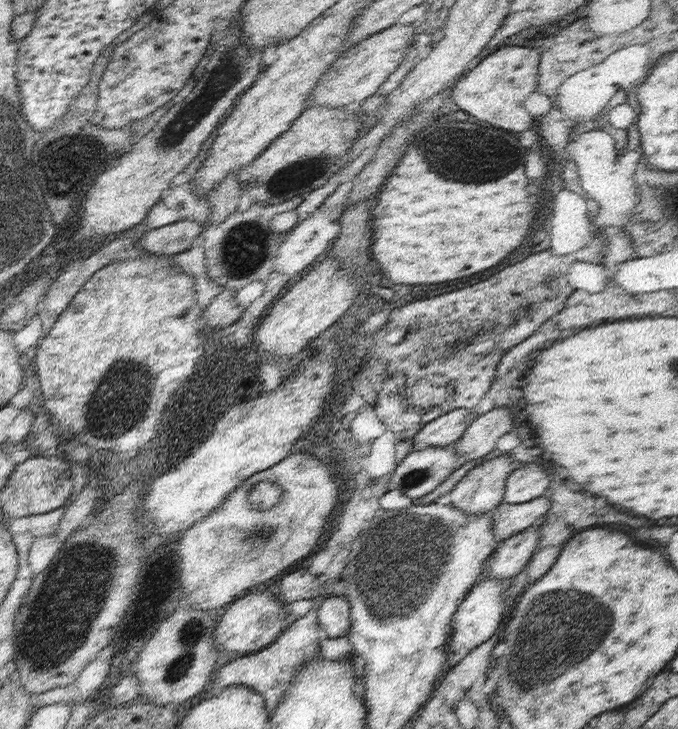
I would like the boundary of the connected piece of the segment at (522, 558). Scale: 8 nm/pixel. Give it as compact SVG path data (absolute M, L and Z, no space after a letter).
M545 514L542 515L532 526L496 546L492 564L488 567L489 578L502 581L505 578L514 578L530 562L539 545L541 524L546 517Z

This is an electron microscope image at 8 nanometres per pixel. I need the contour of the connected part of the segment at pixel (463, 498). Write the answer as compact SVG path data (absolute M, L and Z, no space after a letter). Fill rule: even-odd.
M495 453L494 459L483 460L468 471L449 492L455 508L469 514L487 514L502 501L505 484L510 473L512 460Z

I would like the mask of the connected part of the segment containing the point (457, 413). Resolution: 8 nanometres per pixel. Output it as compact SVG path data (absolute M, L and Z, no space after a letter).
M458 408L431 420L415 434L414 449L456 444L469 427L468 415L470 413L472 411L468 408Z

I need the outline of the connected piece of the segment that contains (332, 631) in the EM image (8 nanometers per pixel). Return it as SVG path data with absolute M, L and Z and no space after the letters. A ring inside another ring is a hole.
M329 596L323 598L318 612L323 633L330 638L348 635L351 625L351 604L346 597Z

